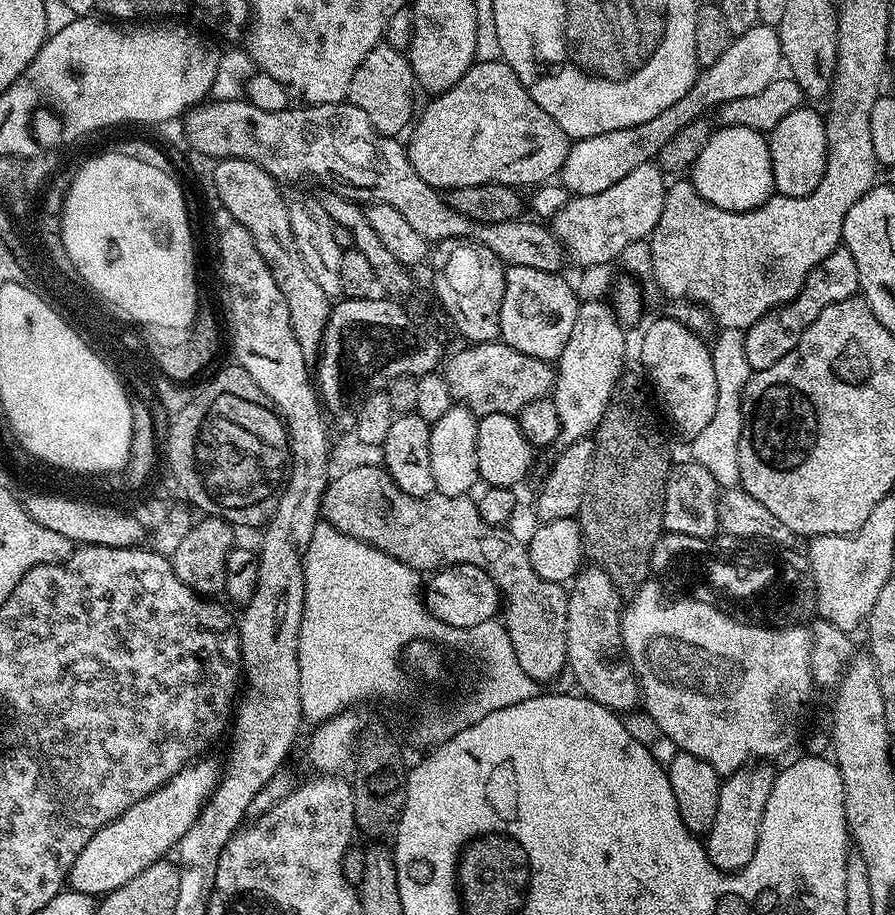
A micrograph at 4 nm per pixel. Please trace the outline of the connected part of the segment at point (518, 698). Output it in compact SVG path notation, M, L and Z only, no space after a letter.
M493 618L471 628L470 640L476 644L478 652L482 654L484 681L481 682L474 698L470 698L470 702L458 711L461 725L473 724L478 722L478 718L494 710L502 710L506 706L526 702L531 696L541 695L541 685L532 680L526 674L526 670L522 670L522 666L518 666L518 658L514 658L514 646L510 646L510 636L506 634L499 619Z

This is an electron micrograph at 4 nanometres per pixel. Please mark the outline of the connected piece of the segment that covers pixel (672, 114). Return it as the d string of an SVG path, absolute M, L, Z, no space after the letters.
M757 24L751 27L733 39L718 61L701 69L690 90L657 117L639 123L636 127L623 127L622 130L612 130L607 134L575 141L569 147L566 160L560 168L559 183L575 196L589 196L608 190L615 182L620 182L626 174L630 174L631 170L657 159L662 147L680 130L696 119L701 119L706 110L717 109L727 101L761 93L779 75L782 63L779 31L771 25Z

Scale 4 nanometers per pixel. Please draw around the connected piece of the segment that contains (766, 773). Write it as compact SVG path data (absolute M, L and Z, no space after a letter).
M753 762L733 772L720 785L718 794L718 815L714 826L706 833L706 847L710 862L723 872L742 870L754 858L758 846L762 814L766 810L766 798L774 790L777 769L768 762Z

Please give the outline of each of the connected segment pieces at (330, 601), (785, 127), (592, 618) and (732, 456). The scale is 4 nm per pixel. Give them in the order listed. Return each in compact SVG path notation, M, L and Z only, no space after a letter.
M326 522L317 524L314 530L314 538L310 538L310 546L304 555L304 613L302 614L302 626L298 638L298 682L300 683L300 705L305 721L323 722L329 720L340 712L349 711L354 706L352 704L362 699L363 696L388 697L390 690L395 689L397 685L396 654L403 652L403 648L408 643L430 640L443 645L459 645L465 636L465 629L451 628L450 625L443 624L438 618L434 618L428 613L422 599L422 576L416 569L398 562L398 558L394 558L358 538L350 538L346 534L342 534Z
M801 106L790 110L790 114L786 114L786 118L782 118L782 122L778 122L778 126L774 126L774 130L766 136L770 150L770 166L774 170L774 189L779 195L790 198L802 198L814 194L814 190L818 190L818 182L822 182L828 161L824 116L808 107Z
M581 567L567 589L566 661L581 693L589 700L606 706L617 714L627 714L641 703L640 683L622 655L620 643L621 593L614 581L600 568Z
M720 328L716 341L711 341L714 362L714 382L718 382L718 394L714 402L714 418L698 435L691 437L691 463L704 467L714 478L714 482L724 490L739 485L738 438L742 430L742 408L740 399L746 382L752 376L750 362L746 362L746 338L743 328Z

